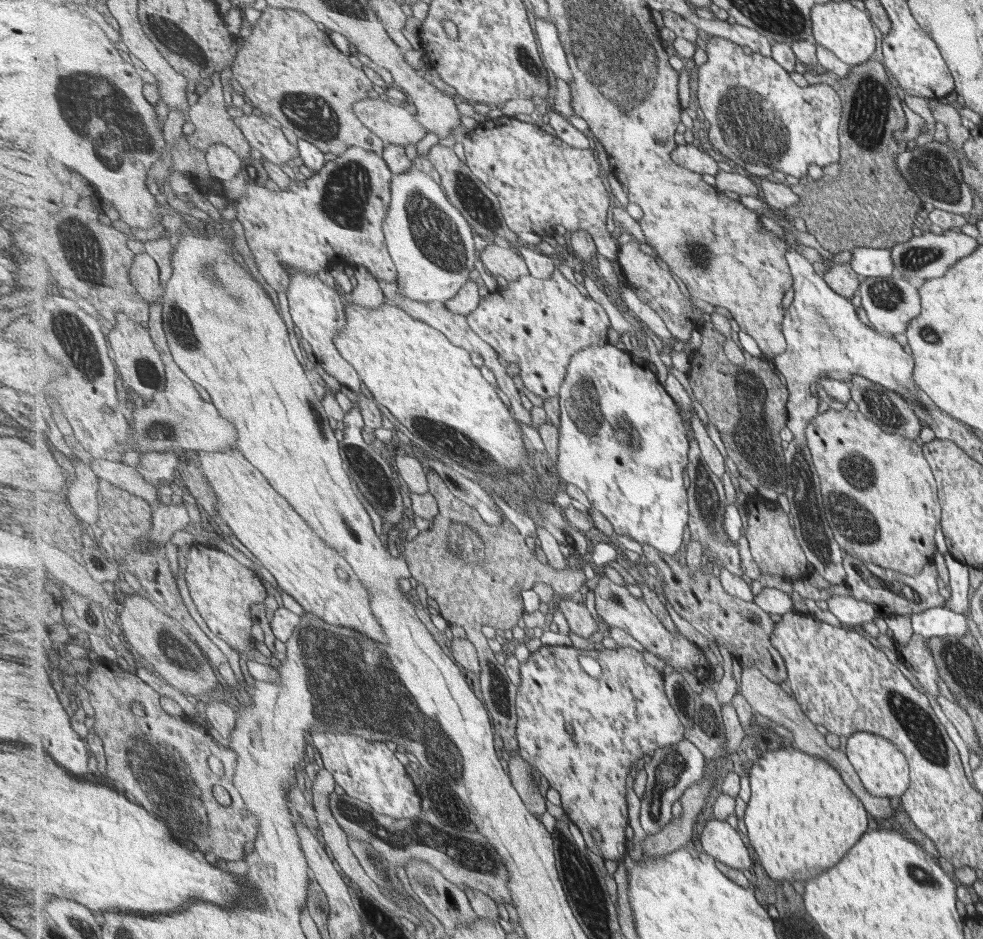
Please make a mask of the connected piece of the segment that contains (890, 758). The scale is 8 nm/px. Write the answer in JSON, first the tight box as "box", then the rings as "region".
{"box":[847,731,909,799],"region":[[[860,731],[849,738],[847,753],[873,795],[890,799],[901,797],[909,790],[909,760],[894,741],[873,732]]]}

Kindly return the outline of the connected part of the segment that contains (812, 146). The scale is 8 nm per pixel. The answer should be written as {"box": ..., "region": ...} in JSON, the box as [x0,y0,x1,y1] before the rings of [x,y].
{"box":[699,36,844,180],"region":[[[712,36],[703,44],[708,61],[699,66],[699,104],[711,123],[710,145],[729,158],[730,165],[749,171],[760,180],[781,171],[797,178],[808,177],[812,164],[828,166],[840,162],[840,124],[844,102],[836,88],[830,84],[798,86],[790,71],[769,56],[760,53],[746,54],[742,45],[724,37]]]}

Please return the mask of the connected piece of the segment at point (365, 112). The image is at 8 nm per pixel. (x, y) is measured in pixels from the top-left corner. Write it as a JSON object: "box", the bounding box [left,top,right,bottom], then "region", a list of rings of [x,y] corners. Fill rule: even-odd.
{"box":[356,98,428,144],"region":[[[376,98],[358,101],[356,114],[385,142],[401,144],[418,144],[428,136],[428,126],[425,126],[414,113],[410,113],[403,104],[393,100]]]}

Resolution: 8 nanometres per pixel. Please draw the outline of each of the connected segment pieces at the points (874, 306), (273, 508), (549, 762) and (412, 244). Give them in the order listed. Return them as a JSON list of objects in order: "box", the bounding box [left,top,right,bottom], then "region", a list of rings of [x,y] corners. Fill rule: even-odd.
[{"box":[860,274,920,337],"region":[[[896,274],[886,278],[865,277],[860,292],[863,308],[867,311],[874,328],[883,335],[893,337],[898,333],[904,334],[910,320],[920,315],[918,287]]]},{"box":[200,450,390,643],"region":[[[240,450],[200,451],[200,470],[218,496],[218,514],[235,536],[269,569],[279,586],[305,609],[326,623],[352,628],[388,643],[390,638],[374,614],[370,588],[362,582],[356,568],[338,548],[332,548],[310,526],[294,504],[268,482]]]},{"box":[518,645,687,861],"region":[[[544,645],[533,652],[529,660],[522,665],[522,686],[519,688],[518,712],[518,738],[526,759],[528,759],[532,765],[539,768],[550,782],[550,786],[560,792],[565,813],[571,818],[573,826],[579,828],[583,832],[587,846],[603,860],[624,861],[626,858],[626,851],[628,852],[630,850],[628,846],[628,832],[626,832],[626,828],[630,825],[630,812],[628,812],[628,774],[632,772],[634,765],[637,765],[636,762],[638,762],[638,759],[644,759],[644,756],[651,756],[652,758],[658,749],[678,744],[680,741],[687,738],[687,727],[683,723],[678,712],[676,712],[674,704],[672,704],[672,700],[670,700],[670,696],[668,696],[668,692],[666,692],[666,678],[664,672],[662,673],[660,670],[654,668],[654,666],[648,664],[648,660],[644,658],[643,652],[632,647],[617,646],[616,648],[610,649],[604,648],[603,650],[594,649],[580,651],[574,646]],[[580,652],[588,654],[599,662],[603,669],[603,674],[600,678],[590,676],[588,670],[579,665],[578,655]],[[570,724],[574,728],[574,735],[568,730]],[[594,830],[603,835],[603,840],[601,842],[598,842],[598,840],[594,838]]]},{"box":[384,166,481,303],"region":[[[415,166],[406,173],[394,174],[394,202],[390,205],[390,213],[386,217],[384,228],[386,240],[389,241],[390,252],[397,262],[400,291],[417,301],[442,301],[447,303],[470,282],[472,270],[481,264],[481,255],[476,247],[476,235],[465,213],[460,212],[449,198],[443,185],[424,170]]]}]

